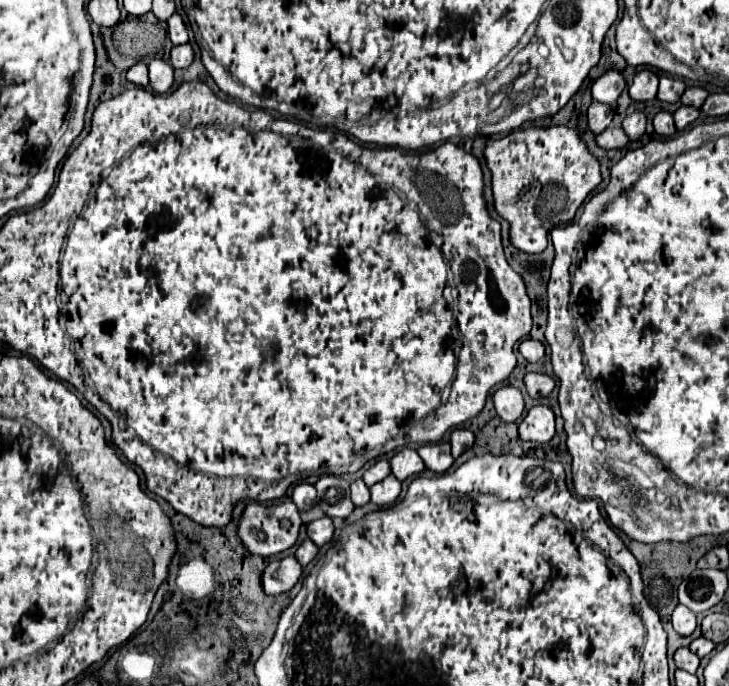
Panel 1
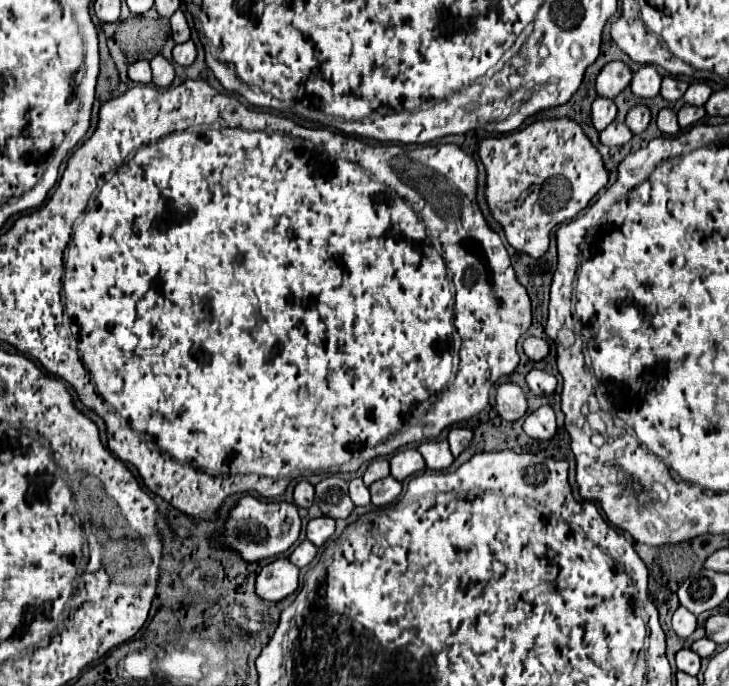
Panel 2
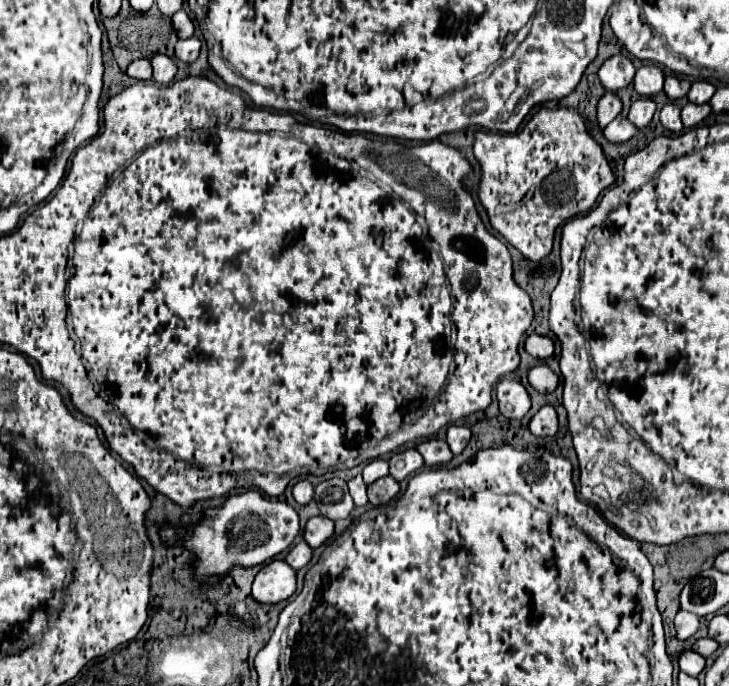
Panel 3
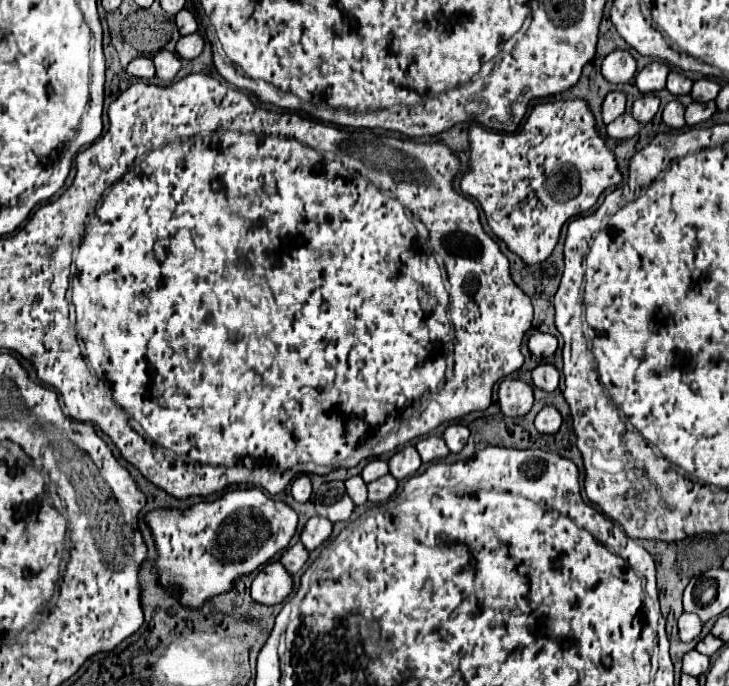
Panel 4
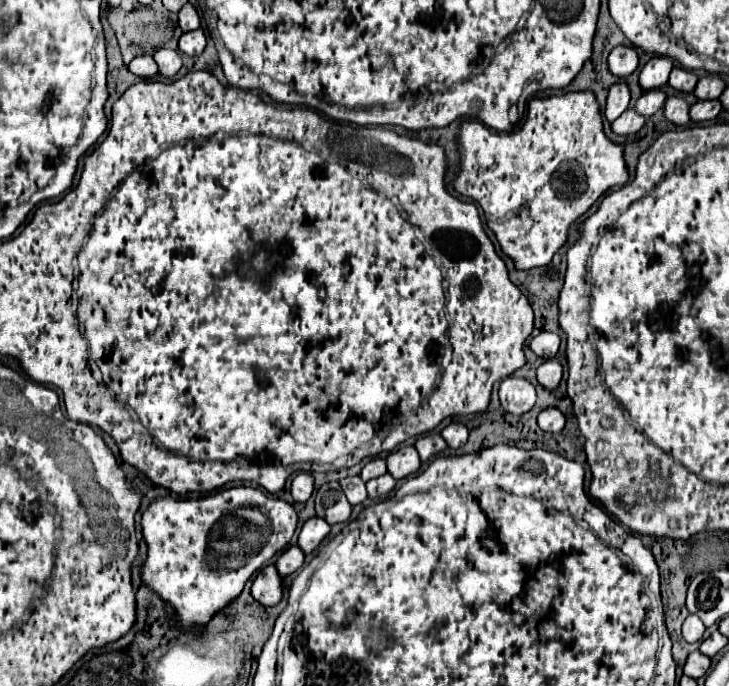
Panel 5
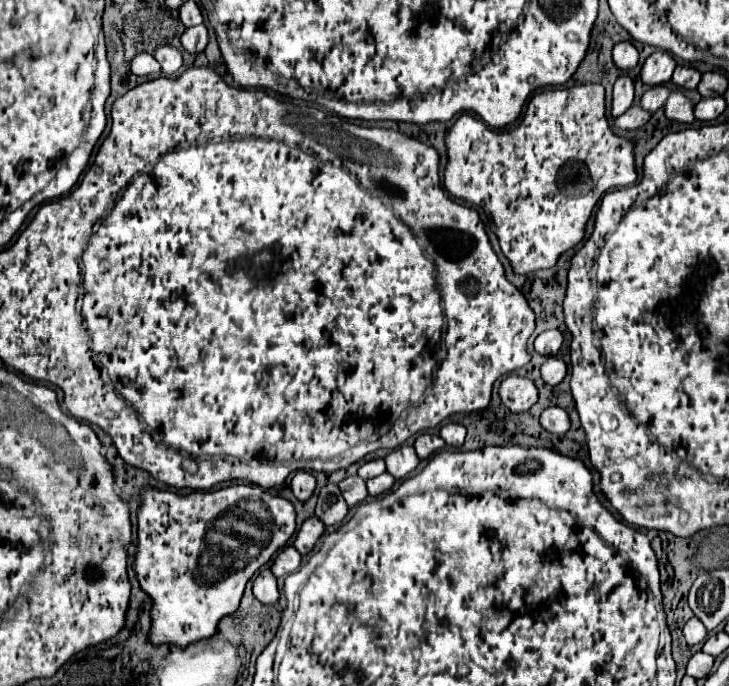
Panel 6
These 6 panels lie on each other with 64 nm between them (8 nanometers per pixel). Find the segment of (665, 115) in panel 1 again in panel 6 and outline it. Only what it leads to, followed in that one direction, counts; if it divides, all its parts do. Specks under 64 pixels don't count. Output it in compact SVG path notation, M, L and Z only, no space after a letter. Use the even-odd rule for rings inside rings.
M672 92L670 98L666 100L666 116L670 120L676 120L676 122L692 122L694 116L692 116L692 110L694 110L694 104L682 94L682 92Z

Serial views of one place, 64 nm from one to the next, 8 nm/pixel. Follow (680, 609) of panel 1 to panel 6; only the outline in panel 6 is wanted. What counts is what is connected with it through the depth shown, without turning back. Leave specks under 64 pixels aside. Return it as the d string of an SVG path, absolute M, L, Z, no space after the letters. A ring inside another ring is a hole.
M692 616L692 618L684 624L684 638L686 638L686 642L688 642L690 646L694 646L694 644L698 644L698 642L704 642L704 640L706 640L706 634L708 634L708 630L706 630L704 624L700 622L700 618L696 618L696 616Z

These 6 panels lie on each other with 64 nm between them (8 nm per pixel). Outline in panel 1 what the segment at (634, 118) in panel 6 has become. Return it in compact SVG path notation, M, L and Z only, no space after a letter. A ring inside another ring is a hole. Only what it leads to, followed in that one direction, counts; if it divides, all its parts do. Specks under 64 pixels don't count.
M606 128L602 134L596 136L596 144L604 150L614 150L614 148L624 148L628 144L628 138L624 136L622 128Z

